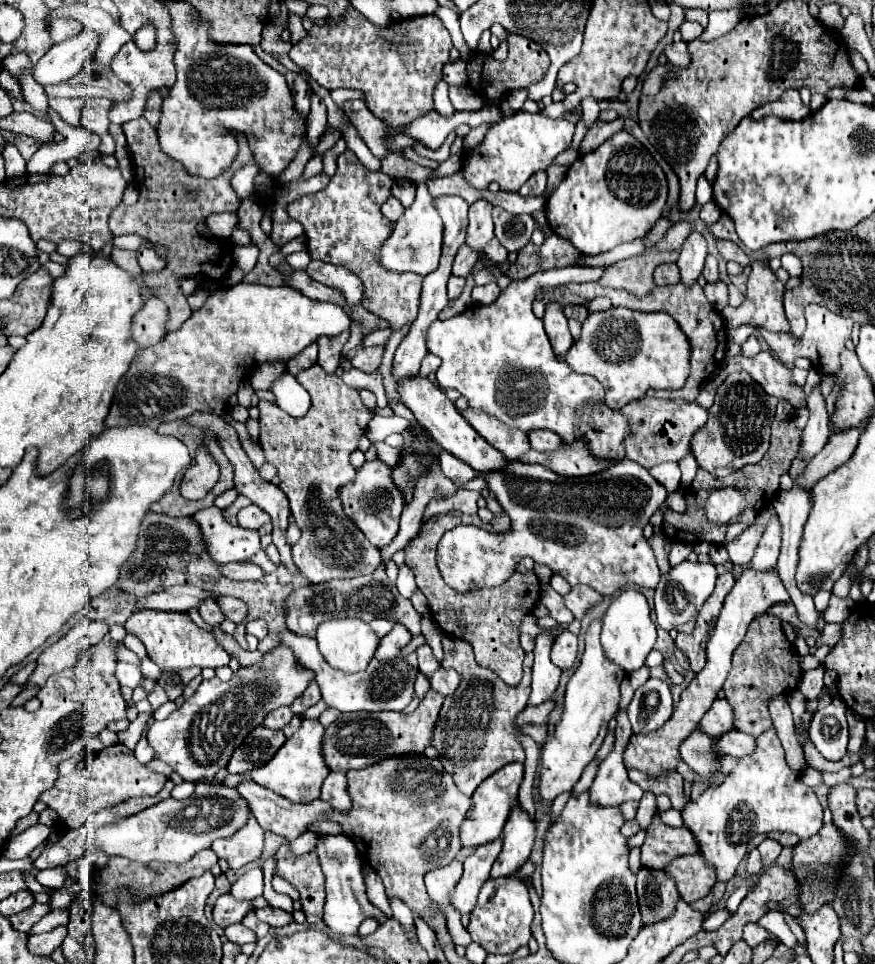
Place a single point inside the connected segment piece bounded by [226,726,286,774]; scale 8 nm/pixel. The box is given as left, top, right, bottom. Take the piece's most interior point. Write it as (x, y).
(261, 744)

